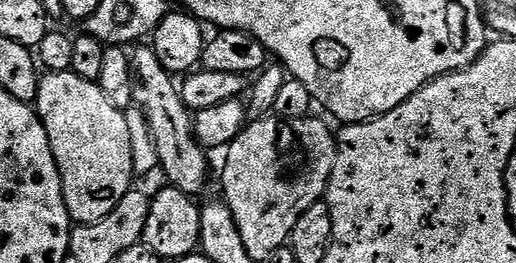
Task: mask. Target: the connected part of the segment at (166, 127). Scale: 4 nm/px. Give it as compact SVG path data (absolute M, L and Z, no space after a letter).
M150 46L133 47L128 52L128 57L130 58L130 78L132 79L132 103L142 110L142 114L150 126L150 134L154 138L154 144L160 159L159 171L161 173L164 171L164 176L168 179L165 181L171 187L182 190L187 196L199 197L199 192L208 184L209 153L196 138L193 113L189 112L182 102L177 81L172 81L175 80L173 73L167 72L162 66L162 62L158 62L158 54L154 54L154 50Z

